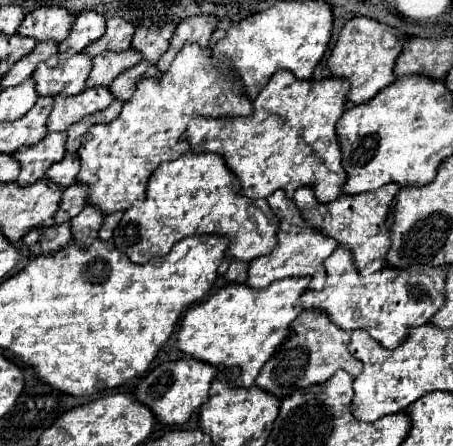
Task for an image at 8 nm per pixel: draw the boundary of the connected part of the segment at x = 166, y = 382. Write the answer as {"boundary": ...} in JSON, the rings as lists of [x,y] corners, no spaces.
{"boundary":[[[181,357],[177,361],[161,363],[139,383],[137,399],[157,415],[161,425],[181,425],[191,417],[195,409],[199,409],[209,399],[209,389],[215,375],[217,367],[193,357]]]}

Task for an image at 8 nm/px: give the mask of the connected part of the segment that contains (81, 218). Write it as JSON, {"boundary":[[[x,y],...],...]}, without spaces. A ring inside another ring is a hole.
{"boundary":[[[85,205],[85,209],[71,219],[71,231],[73,231],[73,239],[77,245],[85,247],[85,243],[93,243],[97,239],[97,233],[103,225],[103,213],[99,211],[99,207],[93,205]]]}

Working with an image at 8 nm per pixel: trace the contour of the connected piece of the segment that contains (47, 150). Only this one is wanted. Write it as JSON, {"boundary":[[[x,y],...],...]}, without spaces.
{"boundary":[[[55,131],[55,133],[49,133],[37,145],[17,149],[17,153],[13,153],[13,157],[21,165],[17,183],[29,185],[29,183],[35,183],[37,179],[41,179],[45,175],[45,171],[51,167],[51,163],[57,163],[63,159],[65,141],[67,141],[67,133]]]}

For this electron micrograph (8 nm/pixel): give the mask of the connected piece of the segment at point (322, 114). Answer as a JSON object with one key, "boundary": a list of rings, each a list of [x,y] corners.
{"boundary":[[[277,71],[257,95],[249,117],[225,121],[217,117],[195,117],[185,137],[191,141],[193,151],[225,155],[229,169],[241,179],[243,195],[247,197],[269,197],[277,189],[285,189],[293,197],[299,187],[313,185],[317,201],[335,201],[347,181],[335,131],[335,123],[345,111],[347,95],[349,83],[343,77],[315,81],[297,79],[289,71]]]}

